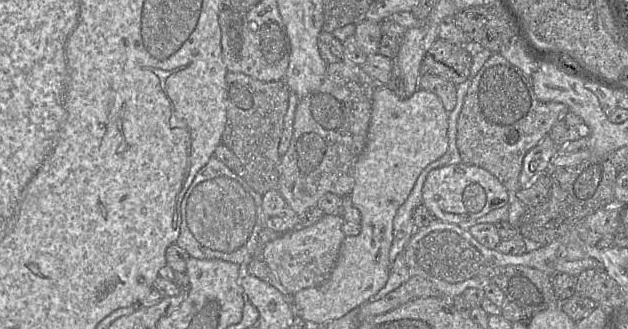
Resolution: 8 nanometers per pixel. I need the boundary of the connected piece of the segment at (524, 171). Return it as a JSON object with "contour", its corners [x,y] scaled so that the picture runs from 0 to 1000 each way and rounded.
{"contour":[[[873,410],[841,459],[826,535],[828,571],[839,568],[857,532],[874,520],[877,489],[889,465],[890,450]]]}

